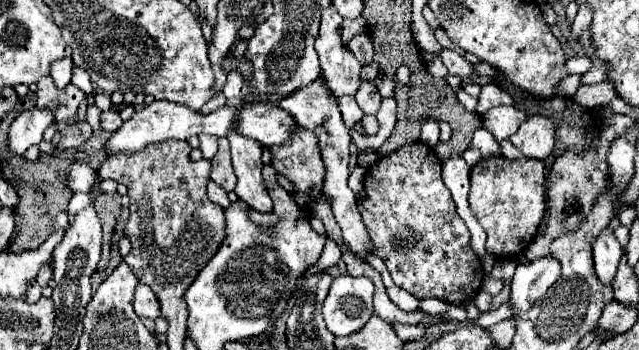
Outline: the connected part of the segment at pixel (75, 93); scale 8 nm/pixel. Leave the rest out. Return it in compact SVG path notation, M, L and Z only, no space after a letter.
M43 77L37 81L37 107L49 107L55 113L55 121L61 123L71 119L77 113L79 103L85 99L85 93L75 85L67 85L65 89L57 89L51 77Z

